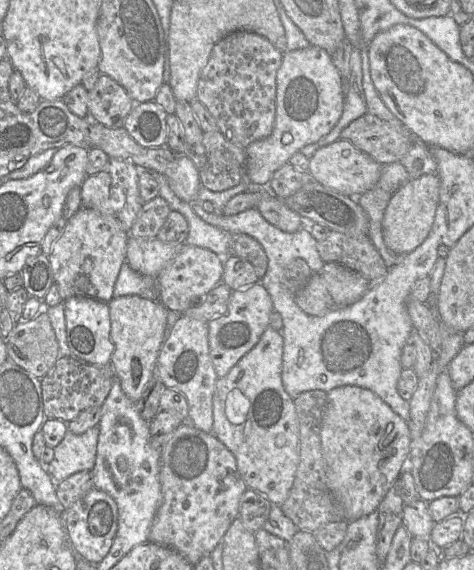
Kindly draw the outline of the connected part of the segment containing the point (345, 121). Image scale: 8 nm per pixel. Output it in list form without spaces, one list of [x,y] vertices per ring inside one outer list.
[[[354,49],[350,57],[350,75],[348,77],[348,90],[345,97],[344,109],[341,118],[333,129],[315,143],[304,146],[300,152],[307,158],[321,147],[338,139],[342,130],[352,121],[368,112],[366,97],[362,85],[362,58],[360,49]]]

